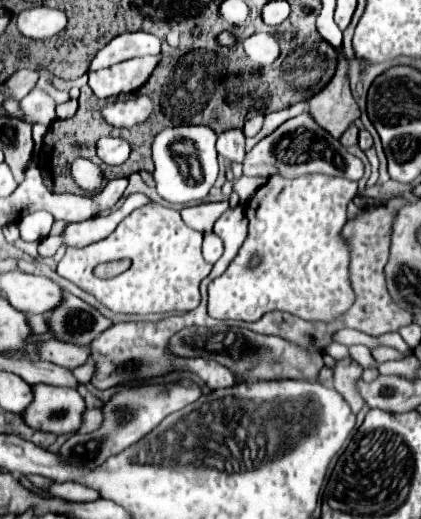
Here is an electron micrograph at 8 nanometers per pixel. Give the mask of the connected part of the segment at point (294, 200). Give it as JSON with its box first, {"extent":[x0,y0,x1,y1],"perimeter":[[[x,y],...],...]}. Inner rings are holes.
{"extent":[208,175,358,321],"perimeter":[[[270,175],[266,185],[258,189],[256,197],[248,203],[250,233],[238,257],[226,271],[226,297],[208,297],[208,313],[214,319],[258,321],[268,311],[288,311],[308,321],[334,321],[354,301],[348,281],[350,251],[342,241],[340,231],[346,223],[346,207],[356,197],[358,187],[354,181],[330,175],[304,175],[298,179],[284,179]],[[258,255],[260,263],[250,267],[250,259]]]}

